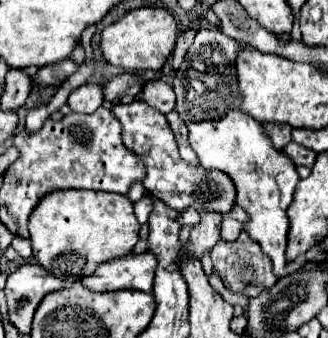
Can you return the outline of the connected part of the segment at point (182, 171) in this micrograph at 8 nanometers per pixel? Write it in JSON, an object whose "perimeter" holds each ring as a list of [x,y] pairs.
{"perimeter":[[[134,100],[130,104],[116,104],[112,112],[122,122],[122,138],[126,148],[134,150],[136,156],[140,156],[144,162],[146,178],[142,180],[142,184],[148,192],[152,192],[160,200],[166,200],[166,204],[176,210],[194,208],[196,212],[226,214],[230,212],[230,208],[234,208],[236,192],[230,176],[218,170],[206,172],[206,168],[196,164],[184,164],[178,154],[174,132],[164,114],[150,108],[148,104],[142,104],[140,100]]]}

